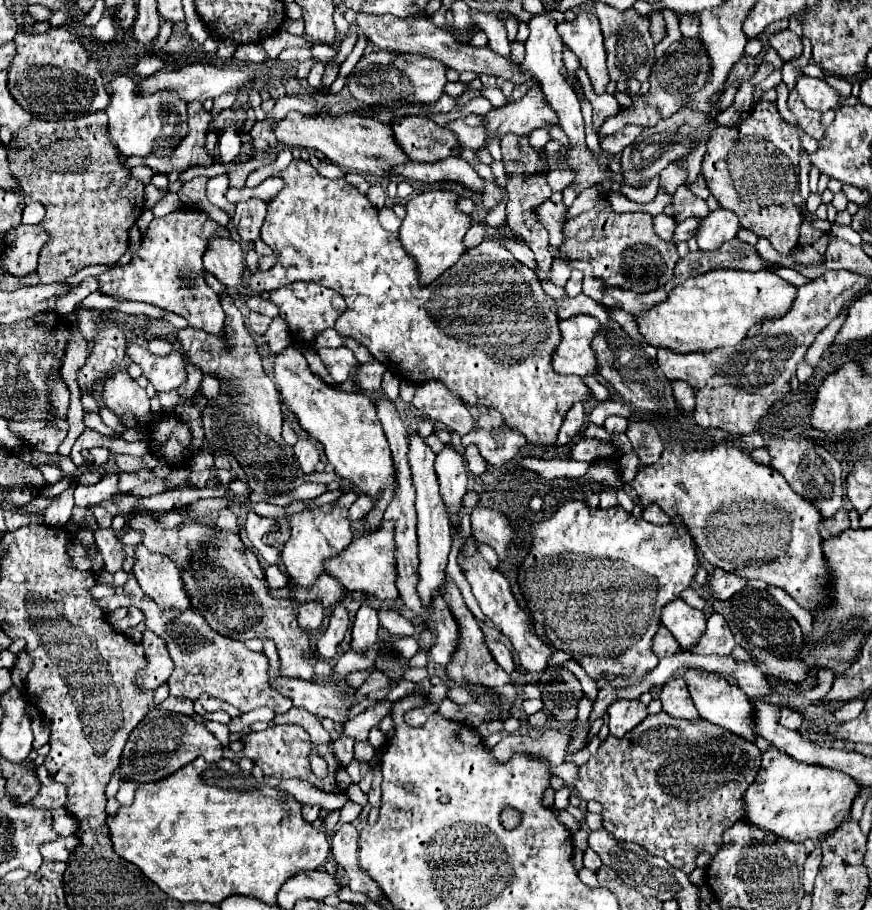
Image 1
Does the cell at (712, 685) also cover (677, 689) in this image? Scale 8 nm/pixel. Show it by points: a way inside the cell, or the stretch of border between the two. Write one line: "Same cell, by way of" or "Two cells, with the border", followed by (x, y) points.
Two cells, with the border (681, 674), (687, 680), (688, 688), (692, 700), (694, 701), (694, 706), (698, 709), (699, 712), (699, 717)

